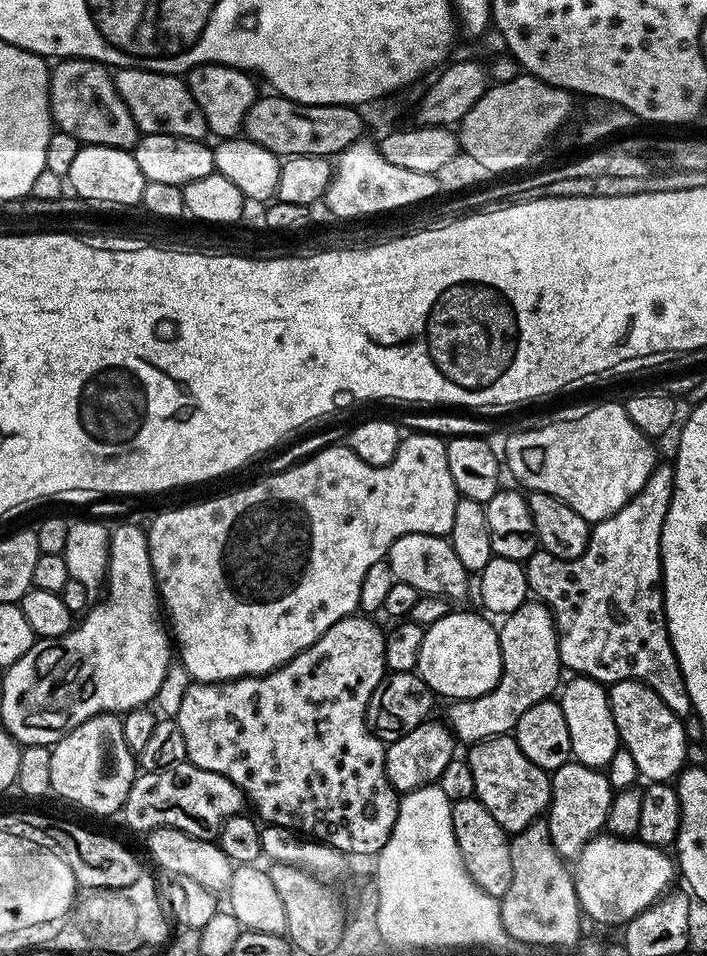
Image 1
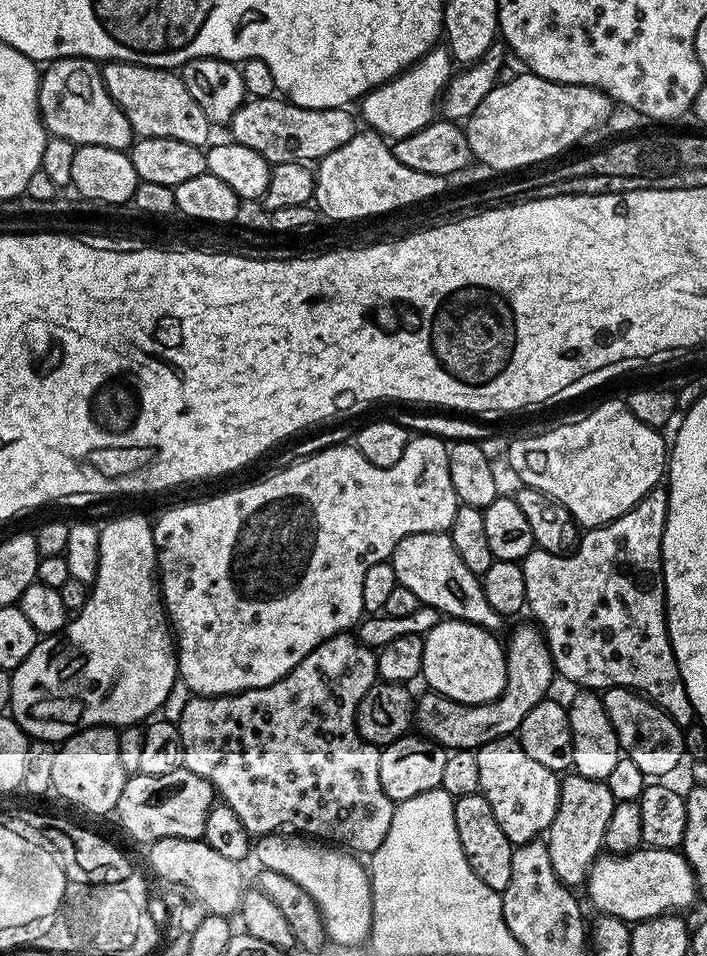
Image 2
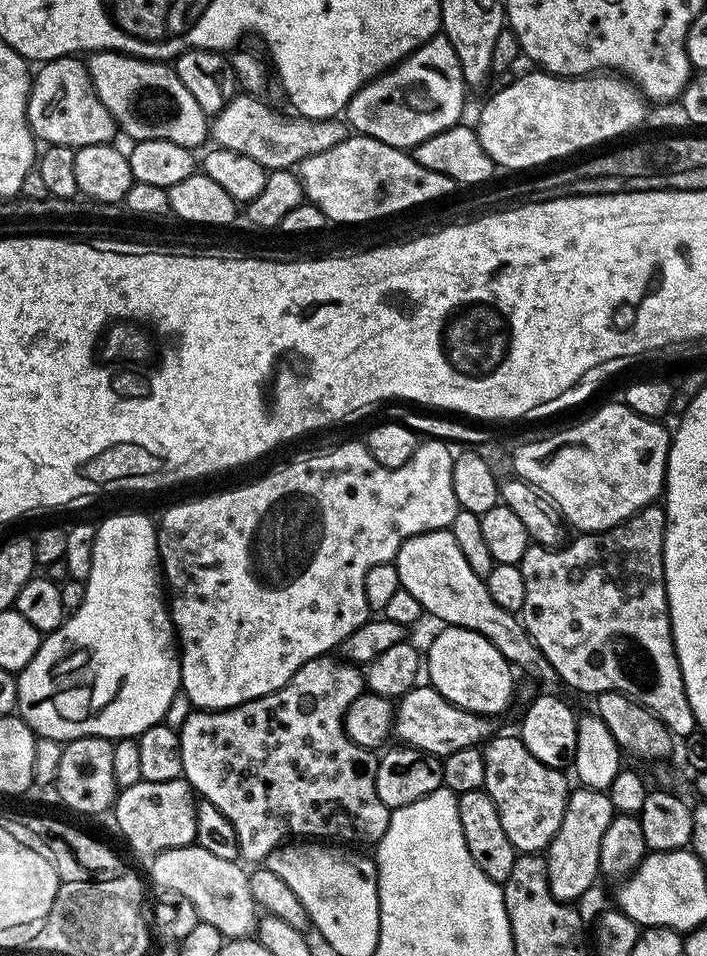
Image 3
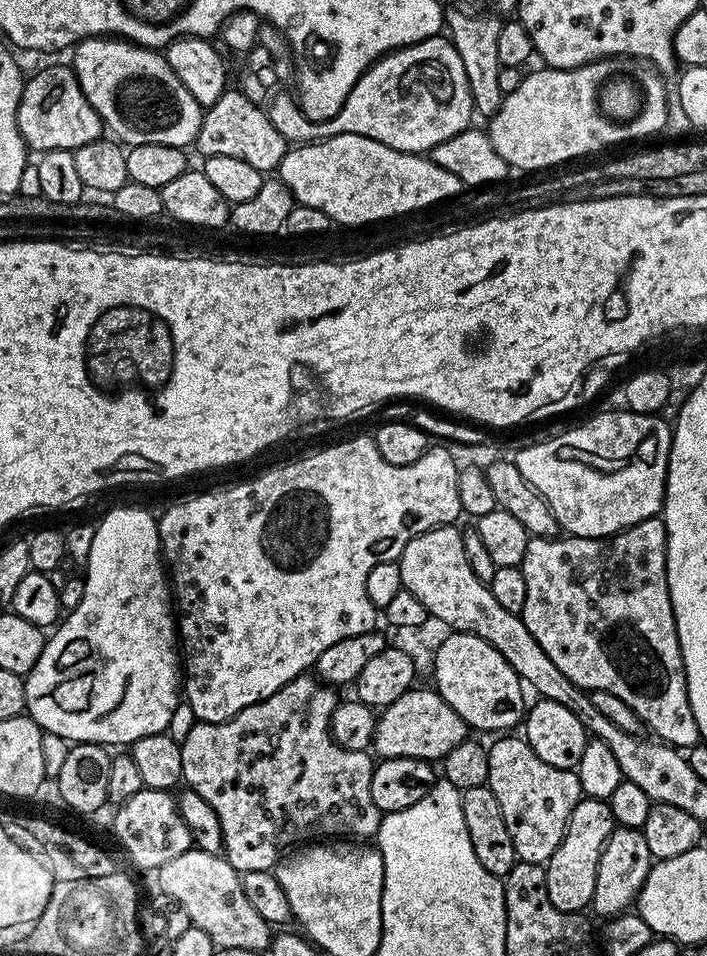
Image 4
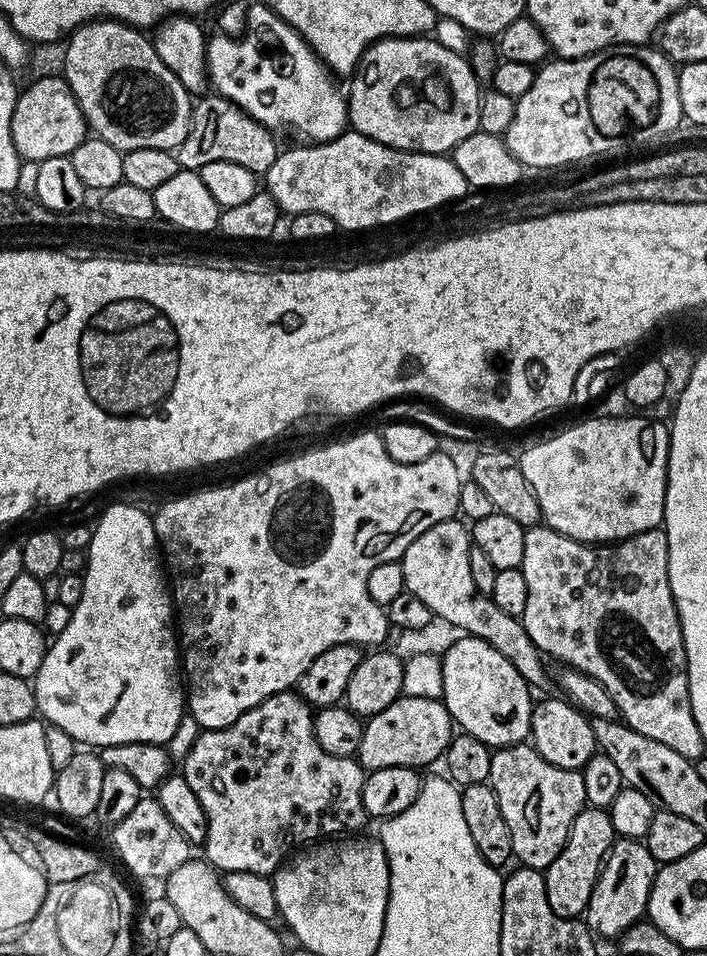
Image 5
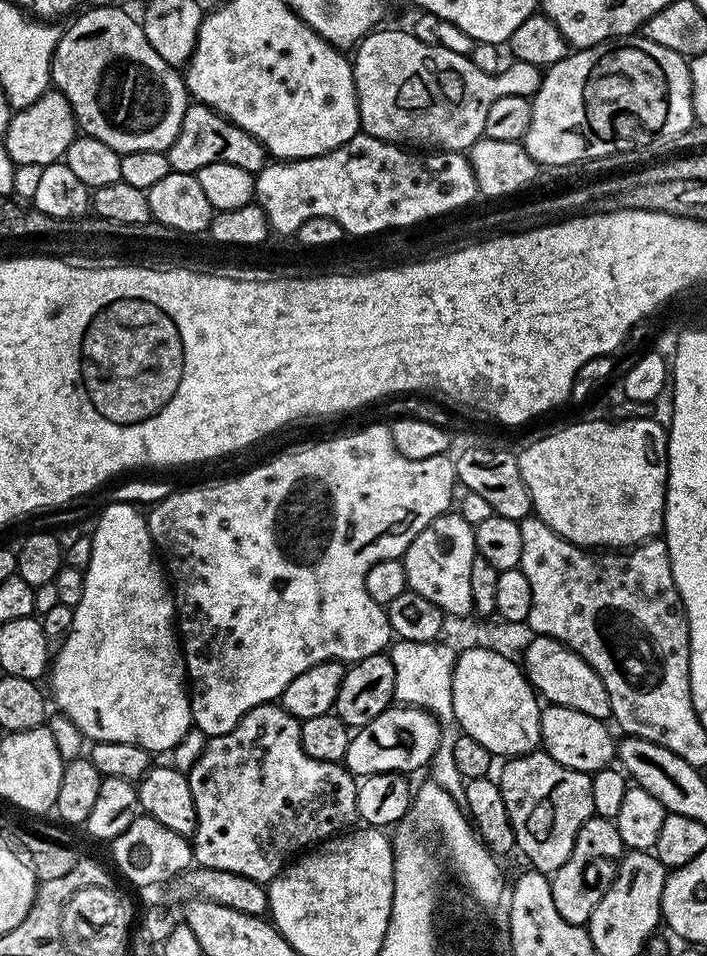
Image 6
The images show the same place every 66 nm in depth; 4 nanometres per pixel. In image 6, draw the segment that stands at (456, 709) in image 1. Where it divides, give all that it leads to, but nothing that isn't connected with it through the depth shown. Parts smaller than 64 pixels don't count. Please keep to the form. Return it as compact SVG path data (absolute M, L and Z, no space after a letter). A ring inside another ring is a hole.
M389 706L374 718L374 722L366 722L366 726L351 733L342 763L357 778L387 772L413 774L419 768L427 769L431 765L442 743L440 728L441 721L424 708Z

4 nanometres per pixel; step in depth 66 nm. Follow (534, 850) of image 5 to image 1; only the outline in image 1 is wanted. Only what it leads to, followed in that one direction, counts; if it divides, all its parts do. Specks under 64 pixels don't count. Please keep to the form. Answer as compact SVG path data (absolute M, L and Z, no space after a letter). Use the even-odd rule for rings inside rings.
M515 735L495 736L489 740L483 740L471 745L467 752L466 759L470 770L474 773L475 799L480 800L482 806L490 810L490 814L494 814L494 822L498 822L498 826L502 826L505 832L515 834L526 830L526 826L530 826L547 813L548 803L552 797L552 782L549 773L539 768L534 762L530 762L526 754L522 754Z

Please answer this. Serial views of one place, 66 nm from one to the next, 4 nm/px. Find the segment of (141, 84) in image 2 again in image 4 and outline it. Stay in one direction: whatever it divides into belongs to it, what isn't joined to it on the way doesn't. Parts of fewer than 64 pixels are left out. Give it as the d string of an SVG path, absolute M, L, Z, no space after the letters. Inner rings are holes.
M90 36L75 45L70 55L72 73L78 78L78 86L82 86L82 94L86 94L86 102L94 106L105 129L121 145L161 144L183 149L195 145L202 109L198 102L194 102L194 98L190 98L190 90L178 82L178 74L170 70L167 59L157 49L143 48L131 40Z

